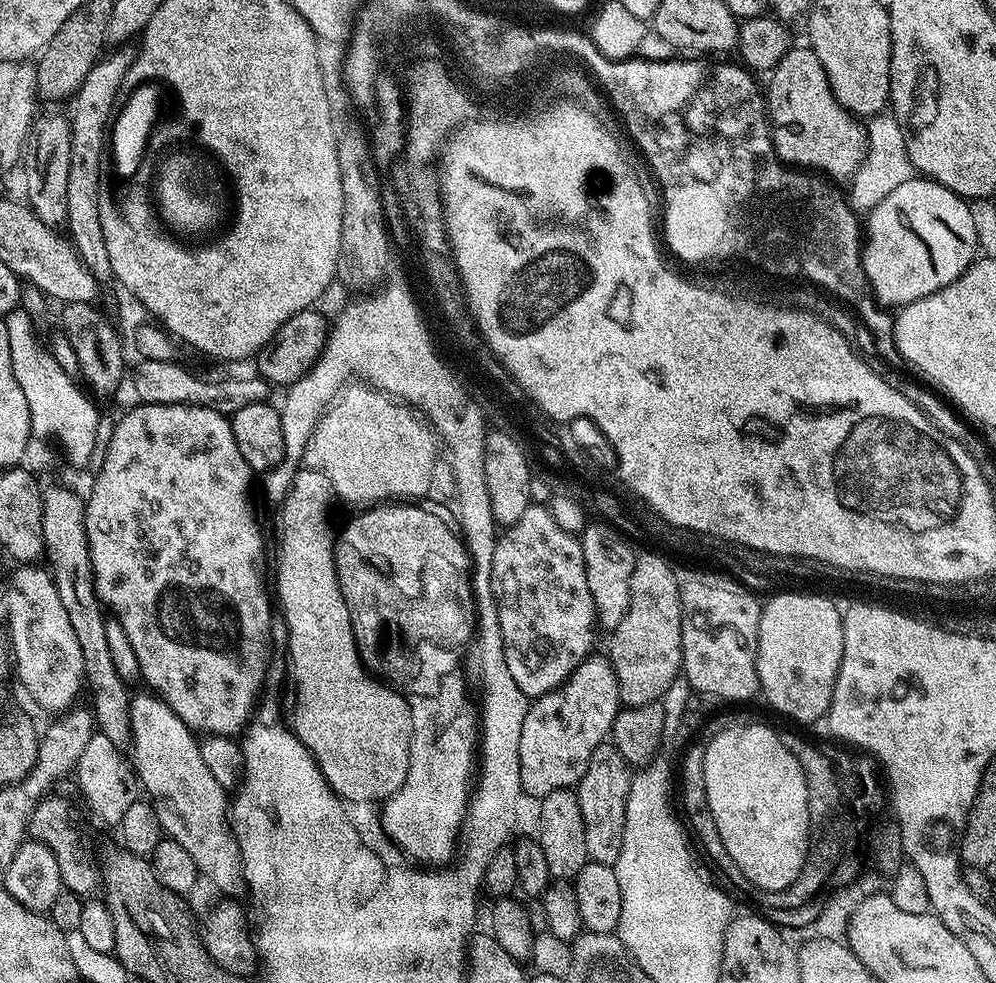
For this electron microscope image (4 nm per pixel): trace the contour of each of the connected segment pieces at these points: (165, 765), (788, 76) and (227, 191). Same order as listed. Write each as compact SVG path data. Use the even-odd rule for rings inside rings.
M144 692L131 697L128 714L131 724L130 762L136 771L141 789L155 806L159 824L165 835L189 851L201 875L207 878L228 898L240 898L245 895L244 871L241 866L241 851L233 837L229 812L230 800L227 789L221 786L214 774L206 767L202 759L200 743L192 730L185 726L180 718L155 693Z
M803 47L788 50L772 70L770 84L766 86L776 153L790 166L819 170L834 180L851 179L866 156L867 131L834 98L822 64L811 47Z
M174 100L173 112L169 120L157 123L138 170L127 181L126 191L131 196L148 196L156 228L176 248L184 248L184 252L216 248L240 224L240 184L236 184L236 172L228 168L228 160L200 136L200 124L188 116L184 100Z

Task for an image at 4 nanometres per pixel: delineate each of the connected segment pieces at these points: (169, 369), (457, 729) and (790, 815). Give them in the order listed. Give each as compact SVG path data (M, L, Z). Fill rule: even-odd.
M140 360L136 373L131 373L130 384L136 391L136 400L145 404L189 404L190 406L206 406L210 410L218 410L231 417L246 406L265 403L269 399L270 385L259 375L228 376L225 380L203 380L195 376L188 368L183 368L180 362L154 362Z
M420 720L420 732L412 732L412 737L410 738L410 766L406 770L406 782L402 782L402 786L389 800L383 801L382 809L384 808L384 813L380 816L381 822L384 823L385 834L388 835L410 859L417 860L417 862L420 863L417 865L444 866L457 855L458 841L461 839L464 818L467 816L470 807L470 793L474 788L474 773L477 771L477 768L478 720Z
M733 723L707 741L704 749L706 798L726 851L753 889L780 893L798 878L807 857L810 814L807 813L806 778L798 758L784 744L784 736L764 724Z

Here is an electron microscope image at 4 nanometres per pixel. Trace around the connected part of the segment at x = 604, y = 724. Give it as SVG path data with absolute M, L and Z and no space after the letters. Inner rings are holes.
M593 654L584 660L570 674L570 678L564 681L559 688L555 688L553 692L547 692L544 696L535 697L528 705L528 713L522 722L522 739L518 741L518 762L520 763L520 791L525 797L536 796L542 798L546 794L554 794L554 790L562 790L563 788L575 789L579 784L582 774L586 774L586 766L590 766L590 754L598 747L599 744L605 743L609 739L612 731L612 723L614 718L620 712L622 705L620 703L620 695L618 694L617 678L612 669L612 663L608 660L607 655Z

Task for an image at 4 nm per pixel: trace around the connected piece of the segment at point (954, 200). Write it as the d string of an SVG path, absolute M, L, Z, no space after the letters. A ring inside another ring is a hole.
M913 178L904 182L902 186L895 188L887 198L884 198L880 204L874 206L867 213L866 241L862 246L864 273L867 275L872 295L876 297L881 305L892 306L888 304L896 304L895 306L903 306L918 302L918 298L926 298L926 294L934 294L938 290L942 290L942 286L950 286L950 282L954 282L972 265L972 261L977 259L978 256L976 243L979 242L980 236L976 233L976 216L972 213L971 207L973 208L973 205L965 197L954 194L946 186L927 178Z

